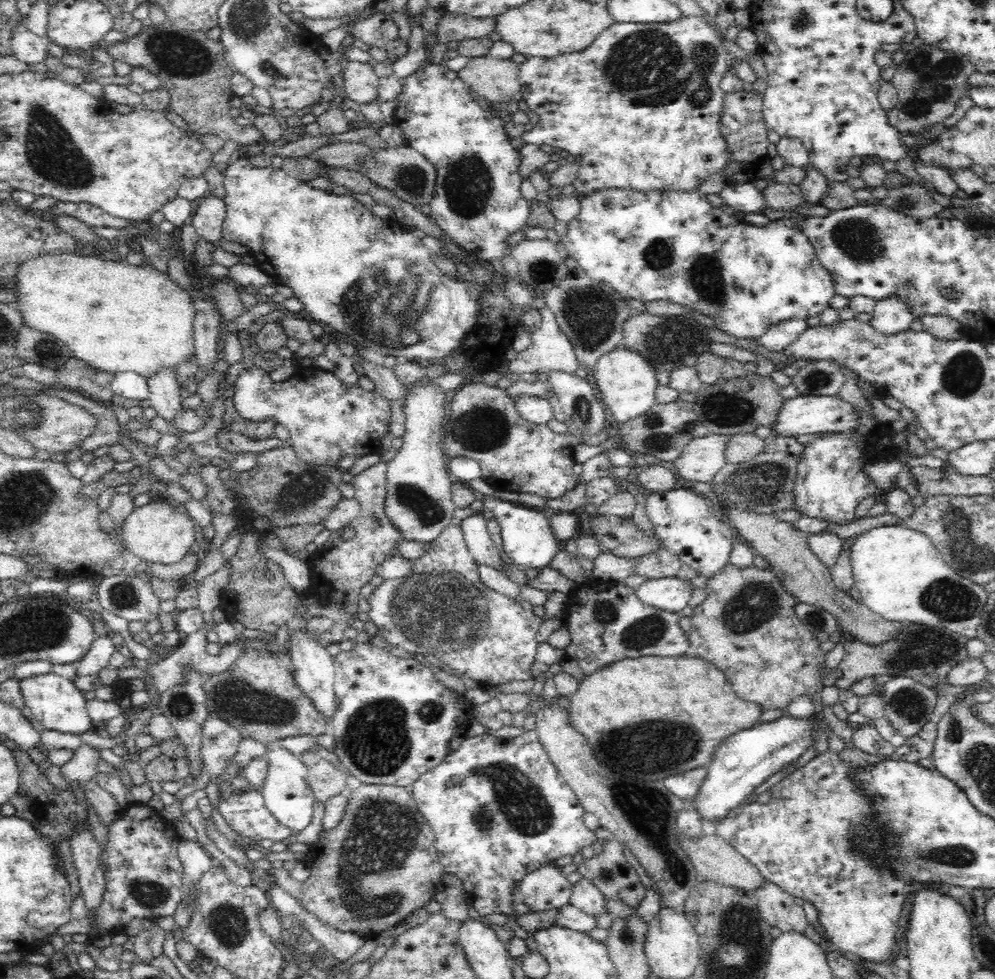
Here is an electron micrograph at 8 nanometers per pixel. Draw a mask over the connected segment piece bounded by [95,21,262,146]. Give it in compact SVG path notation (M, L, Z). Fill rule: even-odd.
M162 22L158 26L145 25L138 34L119 43L97 42L96 50L104 50L116 60L144 67L156 74L161 87L170 95L169 108L182 116L190 129L198 134L214 134L224 141L233 140L239 146L257 143L262 131L256 128L238 125L232 120L228 100L234 96L230 78L233 72L224 60L224 47L218 40L208 38L204 31L189 31L175 24Z

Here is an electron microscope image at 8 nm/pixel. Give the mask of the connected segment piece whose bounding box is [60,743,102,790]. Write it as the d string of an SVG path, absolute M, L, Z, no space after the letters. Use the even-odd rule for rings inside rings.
M82 743L82 746L74 750L73 758L61 766L60 774L69 783L73 782L78 790L84 790L87 782L97 773L96 764L101 759L99 750L102 749Z

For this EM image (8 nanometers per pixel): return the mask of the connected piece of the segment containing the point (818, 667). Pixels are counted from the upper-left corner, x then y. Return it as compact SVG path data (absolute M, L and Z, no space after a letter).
M729 562L718 574L708 577L704 587L706 598L691 614L686 655L716 664L730 680L734 693L743 701L758 704L763 712L780 709L785 711L784 716L788 716L787 707L791 700L803 695L811 697L825 688L822 676L826 669L826 654L822 652L816 634L798 618L794 608L798 600L784 588L778 573L772 568L758 569L755 565L740 568Z

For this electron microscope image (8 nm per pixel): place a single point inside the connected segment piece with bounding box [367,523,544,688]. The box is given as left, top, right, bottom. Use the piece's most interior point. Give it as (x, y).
(442, 607)

